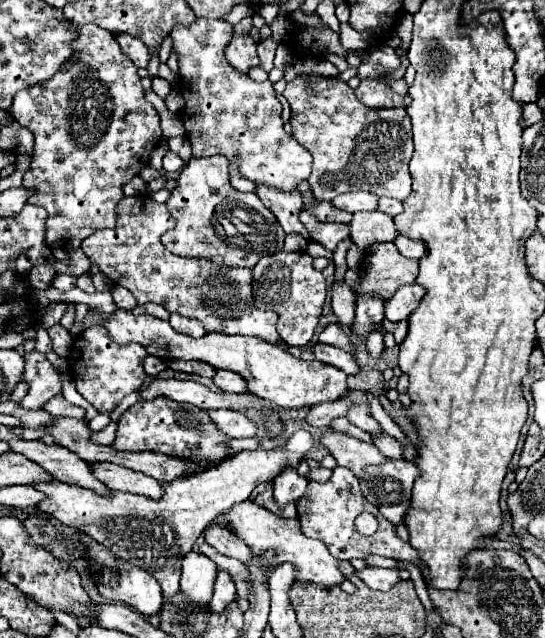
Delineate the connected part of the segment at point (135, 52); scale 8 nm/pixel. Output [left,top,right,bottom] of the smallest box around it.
[117,33,151,67]

